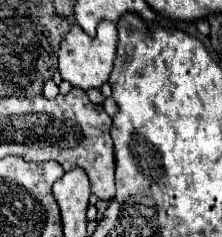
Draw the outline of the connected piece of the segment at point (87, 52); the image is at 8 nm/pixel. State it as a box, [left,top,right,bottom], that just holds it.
[59,21,117,91]

